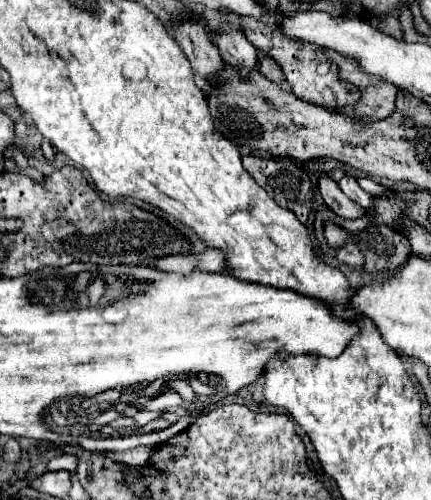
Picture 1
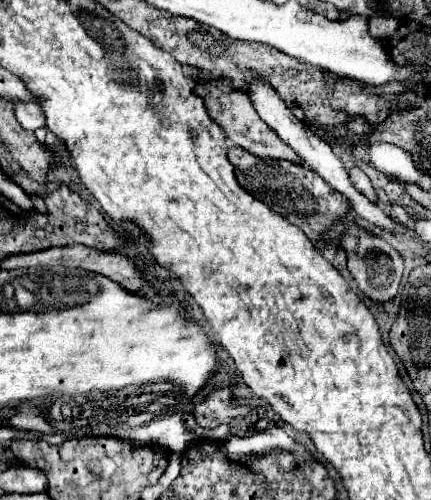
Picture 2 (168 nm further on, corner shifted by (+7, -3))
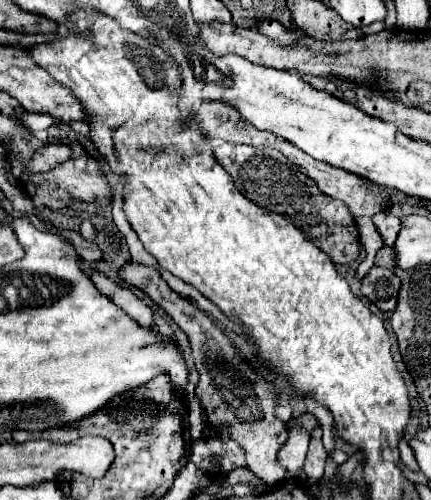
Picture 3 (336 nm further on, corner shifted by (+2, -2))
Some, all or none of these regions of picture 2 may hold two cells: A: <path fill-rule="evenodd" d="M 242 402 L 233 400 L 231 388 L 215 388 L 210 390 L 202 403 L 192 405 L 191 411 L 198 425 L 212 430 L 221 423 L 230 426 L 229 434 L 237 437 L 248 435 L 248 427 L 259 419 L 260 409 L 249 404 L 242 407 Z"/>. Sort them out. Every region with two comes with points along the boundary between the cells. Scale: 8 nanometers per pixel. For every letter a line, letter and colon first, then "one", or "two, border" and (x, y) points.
A: one

